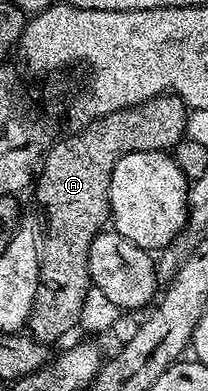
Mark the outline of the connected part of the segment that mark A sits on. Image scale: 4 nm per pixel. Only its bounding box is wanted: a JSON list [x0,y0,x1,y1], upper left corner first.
[27,95,189,343]

